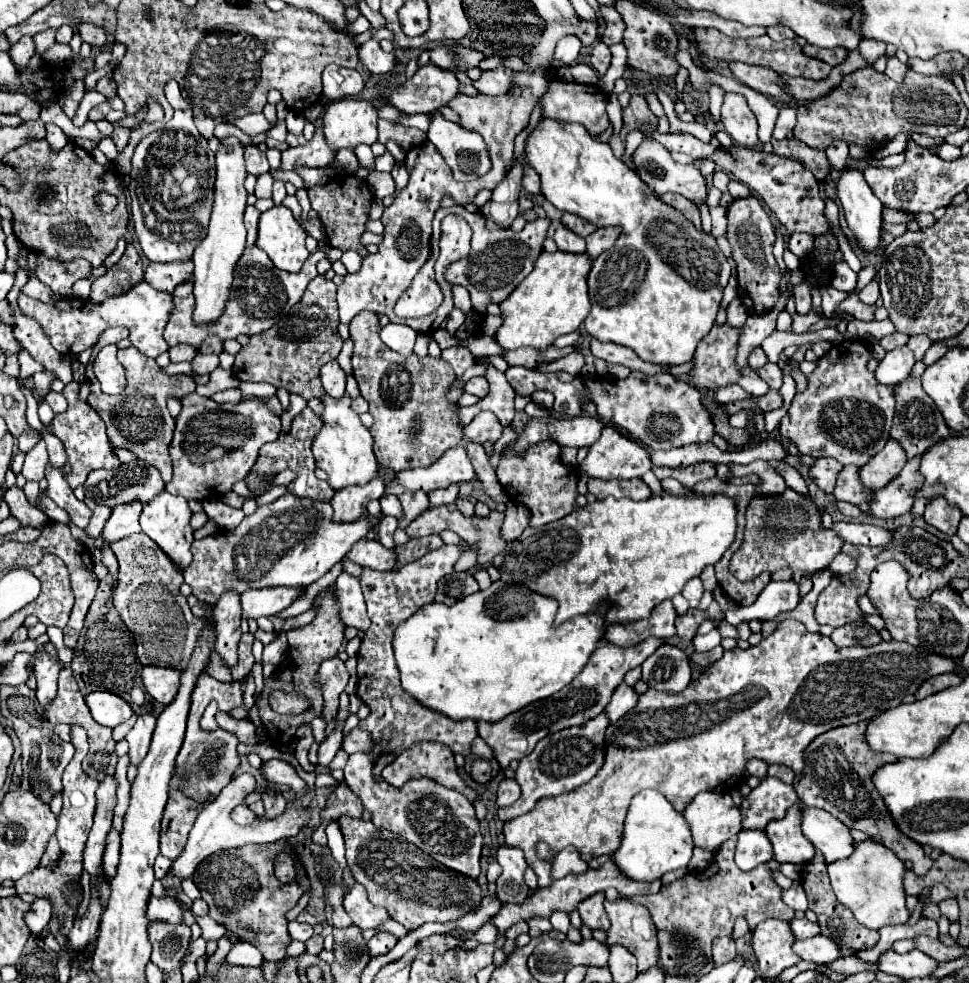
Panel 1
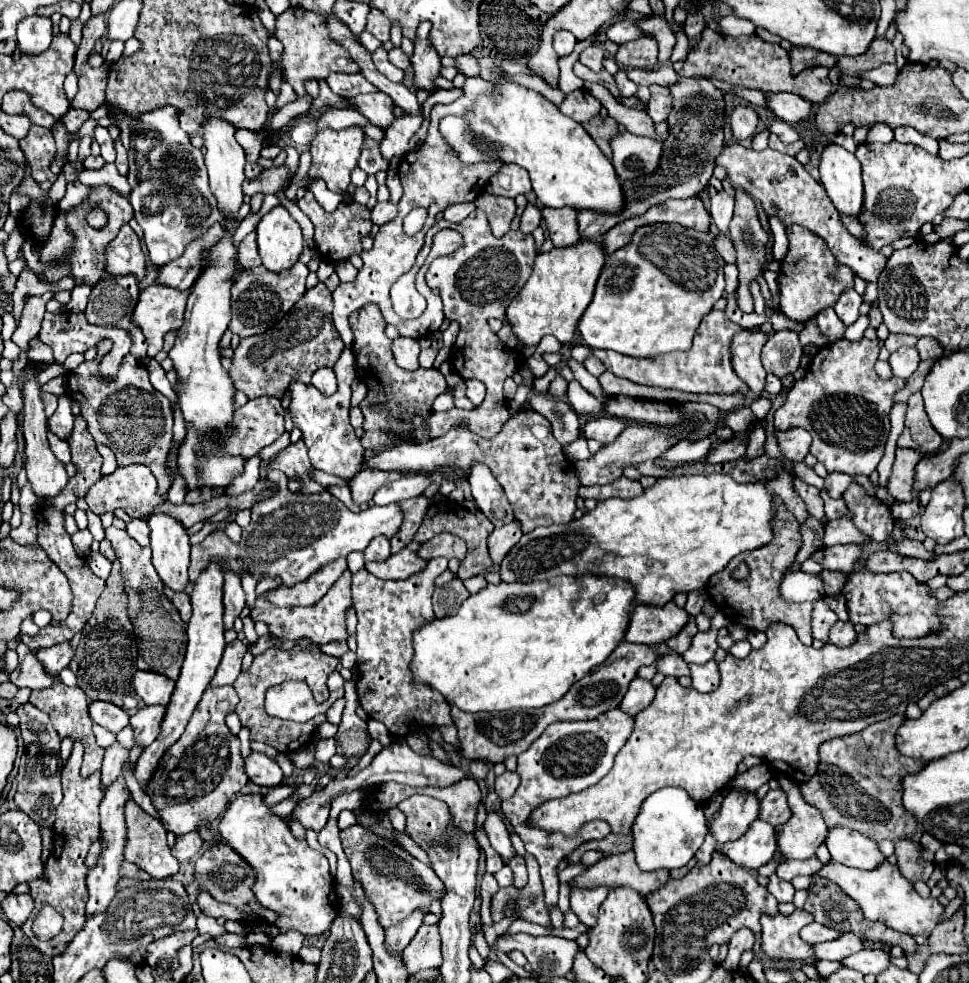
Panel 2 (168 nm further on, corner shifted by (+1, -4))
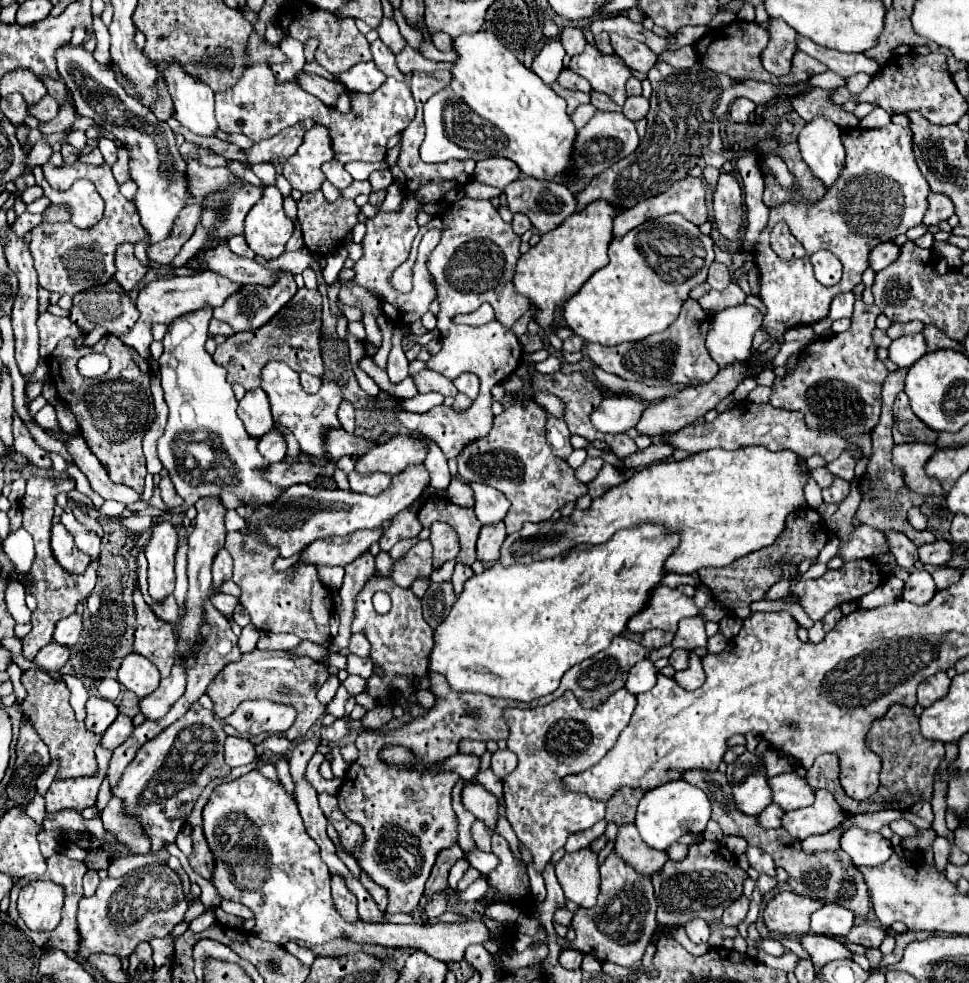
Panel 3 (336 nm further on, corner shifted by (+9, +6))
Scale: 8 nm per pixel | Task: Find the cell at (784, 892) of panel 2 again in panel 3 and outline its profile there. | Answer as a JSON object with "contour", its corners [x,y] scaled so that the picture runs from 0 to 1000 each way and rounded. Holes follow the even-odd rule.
{"contour":[[[772,861],[770,871],[772,871],[774,881],[776,881],[782,889],[791,889],[791,891],[795,891],[795,893],[799,893],[799,891],[801,891],[799,877],[797,877],[797,873],[795,873],[791,867],[784,867],[784,863]]]}

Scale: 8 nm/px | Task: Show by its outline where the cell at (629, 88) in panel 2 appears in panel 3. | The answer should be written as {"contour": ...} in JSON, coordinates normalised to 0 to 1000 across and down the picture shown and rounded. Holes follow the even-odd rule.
{"contour":[[[607,45],[607,49],[601,55],[590,57],[586,69],[592,71],[594,75],[603,77],[611,85],[613,92],[627,96],[638,108],[642,108],[646,104],[644,85],[652,75],[646,69],[642,59],[621,57],[617,51],[613,51]]]}

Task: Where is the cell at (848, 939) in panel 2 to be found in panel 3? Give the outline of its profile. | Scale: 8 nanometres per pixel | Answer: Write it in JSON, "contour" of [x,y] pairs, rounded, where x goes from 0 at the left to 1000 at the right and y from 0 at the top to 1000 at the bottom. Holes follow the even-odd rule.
{"contour":[[[892,938],[888,942],[879,942],[873,952],[865,952],[865,956],[869,956],[869,958],[890,960],[896,964],[906,964],[910,960],[910,954],[912,954],[912,946],[898,942],[896,938]]]}

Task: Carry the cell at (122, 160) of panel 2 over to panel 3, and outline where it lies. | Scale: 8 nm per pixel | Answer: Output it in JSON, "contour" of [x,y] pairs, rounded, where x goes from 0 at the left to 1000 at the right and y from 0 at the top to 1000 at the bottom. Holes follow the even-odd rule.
{"contour":[[[128,149],[122,151],[122,163],[116,169],[116,173],[118,173],[118,181],[122,187],[134,183],[134,179],[132,179],[132,155],[128,153]]]}

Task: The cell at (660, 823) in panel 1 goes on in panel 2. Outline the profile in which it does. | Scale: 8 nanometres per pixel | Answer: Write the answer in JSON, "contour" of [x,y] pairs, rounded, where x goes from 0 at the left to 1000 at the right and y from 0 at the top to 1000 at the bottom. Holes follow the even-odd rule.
{"contour":[[[681,802],[665,814],[660,828],[652,840],[656,879],[667,887],[679,883],[704,883],[712,873],[716,873],[718,865],[727,857],[729,846],[731,842],[727,824],[720,816],[714,816],[714,812],[710,812],[708,804]]]}

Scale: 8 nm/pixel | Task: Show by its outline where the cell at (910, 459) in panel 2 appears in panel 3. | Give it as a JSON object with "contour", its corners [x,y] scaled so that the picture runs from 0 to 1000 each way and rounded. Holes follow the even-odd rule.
{"contour":[[[949,450],[923,452],[921,456],[921,472],[933,480],[933,492],[951,505],[974,503],[968,488],[962,488],[954,480],[954,472],[964,462],[964,458],[966,458],[964,452],[949,452]]]}

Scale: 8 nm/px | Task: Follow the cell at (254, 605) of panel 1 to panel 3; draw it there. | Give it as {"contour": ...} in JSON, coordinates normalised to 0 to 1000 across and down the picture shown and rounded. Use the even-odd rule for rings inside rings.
{"contour":[[[394,537],[390,541],[365,541],[363,545],[347,545],[347,549],[326,549],[312,564],[310,570],[322,576],[357,576],[372,562],[380,562],[386,551],[394,545]]]}

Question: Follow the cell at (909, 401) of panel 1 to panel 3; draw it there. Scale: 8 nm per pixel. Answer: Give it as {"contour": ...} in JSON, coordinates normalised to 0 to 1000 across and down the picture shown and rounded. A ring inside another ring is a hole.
{"contour":[[[929,399],[923,409],[923,450],[956,450],[964,452],[968,442],[958,435],[939,415],[939,407],[935,399]]]}

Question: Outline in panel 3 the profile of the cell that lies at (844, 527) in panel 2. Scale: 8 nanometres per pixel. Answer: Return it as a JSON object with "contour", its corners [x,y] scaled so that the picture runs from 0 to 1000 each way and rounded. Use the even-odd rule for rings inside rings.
{"contour":[[[927,374],[925,378],[918,378],[916,385],[912,387],[912,393],[910,393],[910,423],[908,423],[906,433],[900,437],[900,468],[896,472],[894,482],[888,488],[890,511],[888,511],[888,515],[885,515],[883,523],[881,523],[881,529],[890,531],[890,533],[896,533],[896,535],[900,535],[904,539],[925,537],[925,539],[933,541],[945,555],[949,555],[949,553],[964,551],[966,545],[962,541],[945,541],[937,533],[935,521],[941,515],[948,515],[949,510],[955,510],[956,506],[943,503],[941,498],[937,498],[933,494],[931,480],[921,474],[921,454],[923,454],[923,450],[921,450],[921,431],[923,431],[923,427],[921,427],[921,411],[925,407],[925,401],[933,397],[935,378],[937,378],[937,374]]]}

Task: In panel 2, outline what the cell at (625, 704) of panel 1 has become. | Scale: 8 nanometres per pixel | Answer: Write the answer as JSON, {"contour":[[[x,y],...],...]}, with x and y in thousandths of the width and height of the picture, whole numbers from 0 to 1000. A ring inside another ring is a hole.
{"contour":[[[654,690],[650,694],[650,700],[640,716],[640,720],[644,724],[648,724],[650,728],[656,728],[658,724],[663,724],[665,720],[669,720],[673,716],[677,708],[677,700],[673,698],[671,692],[665,692],[665,690]]]}

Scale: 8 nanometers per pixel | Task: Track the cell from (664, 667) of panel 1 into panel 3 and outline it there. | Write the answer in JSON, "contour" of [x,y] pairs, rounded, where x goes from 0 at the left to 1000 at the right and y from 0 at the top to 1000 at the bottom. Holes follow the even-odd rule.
{"contour":[[[696,661],[691,667],[691,675],[698,682],[706,682],[710,678],[710,663],[708,661]]]}

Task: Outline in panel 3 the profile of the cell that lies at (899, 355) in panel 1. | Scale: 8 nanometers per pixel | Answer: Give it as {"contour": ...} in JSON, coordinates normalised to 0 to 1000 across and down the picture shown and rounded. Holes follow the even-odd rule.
{"contour":[[[939,340],[929,342],[916,352],[916,362],[927,374],[941,372],[949,362],[956,360],[956,350],[951,340]]]}

